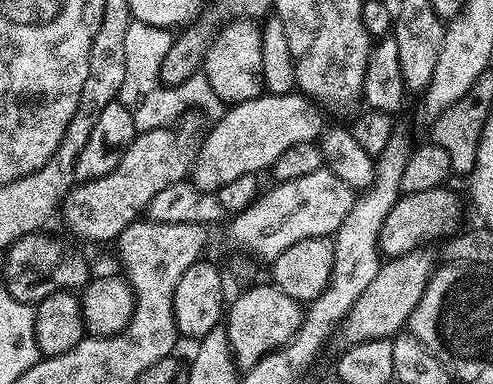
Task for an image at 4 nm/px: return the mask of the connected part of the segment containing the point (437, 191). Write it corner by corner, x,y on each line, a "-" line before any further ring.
437,185
427,191
417,191
416,193
403,193
398,203
393,207
393,211
387,217
387,226
383,228
383,234
379,237
379,252
384,258
400,257
402,253
412,253
418,250
418,245
423,245
426,241
431,241
434,237
450,239
460,232
463,221
463,201
447,185

